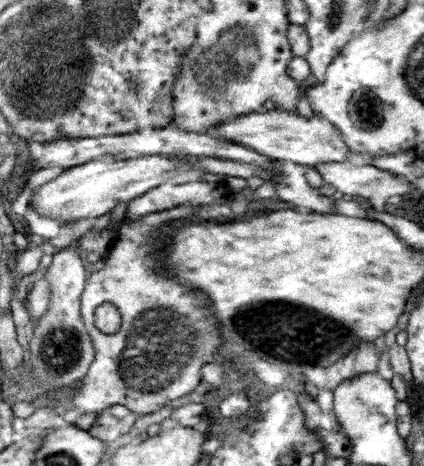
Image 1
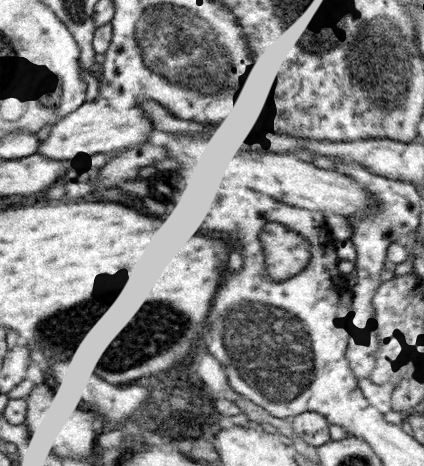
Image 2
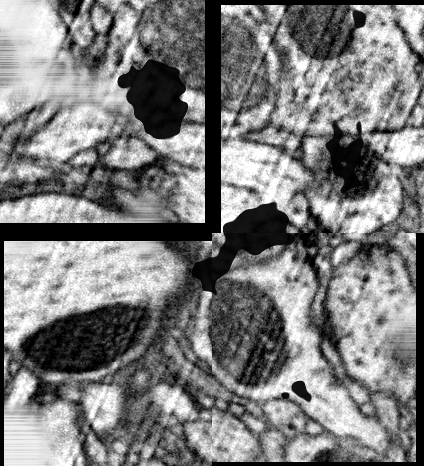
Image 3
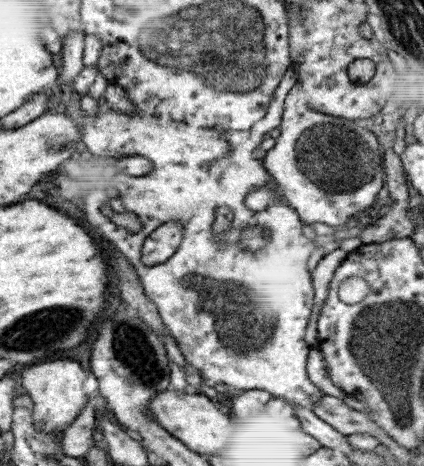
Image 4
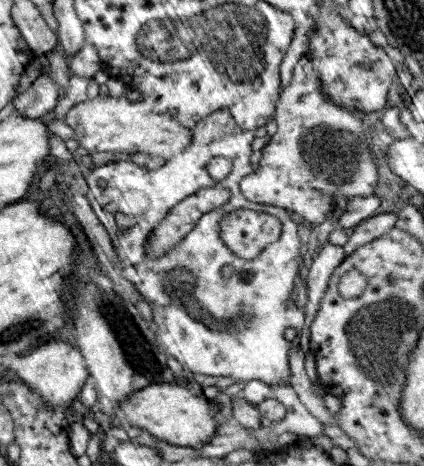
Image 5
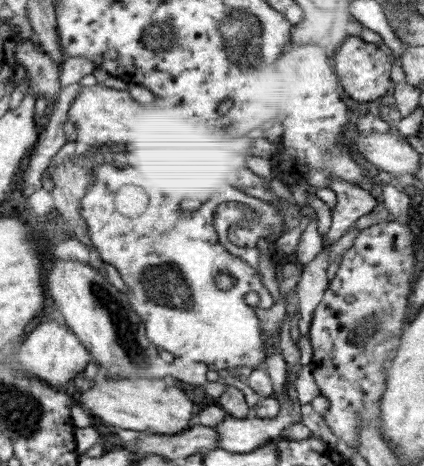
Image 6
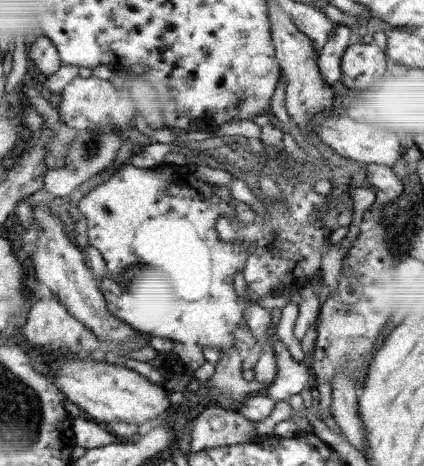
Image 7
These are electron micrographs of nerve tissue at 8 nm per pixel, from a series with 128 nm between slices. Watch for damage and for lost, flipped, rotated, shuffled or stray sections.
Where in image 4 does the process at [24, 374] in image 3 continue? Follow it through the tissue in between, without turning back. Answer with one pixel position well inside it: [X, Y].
[0, 402]

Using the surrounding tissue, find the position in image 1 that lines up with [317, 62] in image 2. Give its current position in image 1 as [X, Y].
[109, 60]

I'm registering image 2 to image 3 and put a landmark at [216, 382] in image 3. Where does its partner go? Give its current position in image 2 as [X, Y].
[237, 395]

